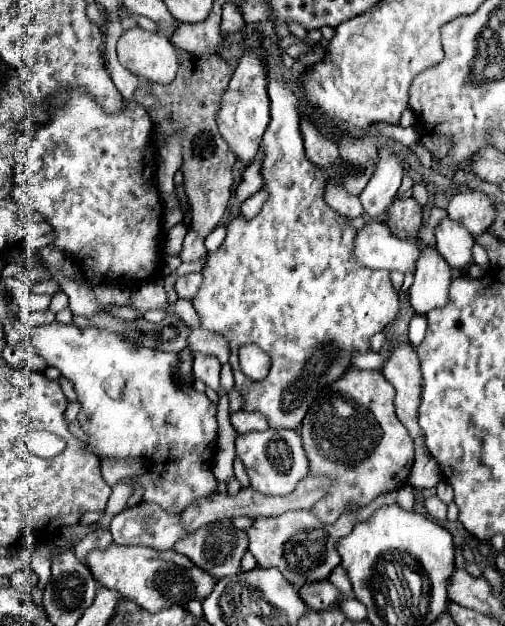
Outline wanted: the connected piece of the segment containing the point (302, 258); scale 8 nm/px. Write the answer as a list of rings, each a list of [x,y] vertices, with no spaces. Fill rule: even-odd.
[[[279,38],[271,44],[269,52],[267,52],[267,94],[269,94],[269,100],[271,100],[271,122],[263,134],[263,152],[265,152],[265,158],[263,158],[263,176],[265,176],[265,190],[269,192],[269,198],[267,202],[263,204],[261,212],[251,218],[251,220],[233,220],[229,226],[227,226],[227,236],[225,236],[225,242],[221,244],[221,248],[211,254],[207,258],[207,264],[203,268],[203,284],[199,288],[199,294],[193,298],[193,306],[201,318],[201,328],[209,330],[209,332],[215,332],[219,336],[223,336],[229,344],[229,350],[231,350],[231,358],[229,358],[229,364],[233,368],[233,374],[235,374],[235,390],[243,396],[243,406],[241,410],[243,412],[259,412],[267,418],[269,422],[269,428],[275,428],[275,430],[281,430],[281,428],[289,428],[289,430],[297,430],[301,426],[301,420],[305,418],[309,406],[313,404],[313,400],[321,394],[323,388],[327,388],[329,384],[337,382],[337,378],[341,378],[341,374],[345,374],[345,370],[349,370],[353,364],[351,364],[351,358],[355,352],[367,352],[369,350],[369,342],[371,338],[381,332],[399,312],[399,294],[393,292],[395,288],[391,286],[391,280],[389,280],[389,272],[387,270],[371,270],[371,268],[363,268],[363,266],[357,266],[357,260],[353,258],[353,242],[355,242],[355,228],[341,220],[341,216],[337,212],[333,212],[325,202],[323,202],[323,188],[325,188],[325,176],[323,176],[323,170],[315,168],[307,158],[305,158],[305,150],[303,150],[303,142],[301,142],[301,134],[299,134],[299,100],[297,96],[289,90],[289,86],[285,84],[285,78],[283,78],[283,60],[281,60],[283,52],[279,48]],[[245,344],[257,344],[269,358],[271,358],[271,368],[269,368],[269,374],[267,378],[259,380],[259,382],[253,382],[249,380],[241,368],[239,368],[239,350],[241,346]]]

